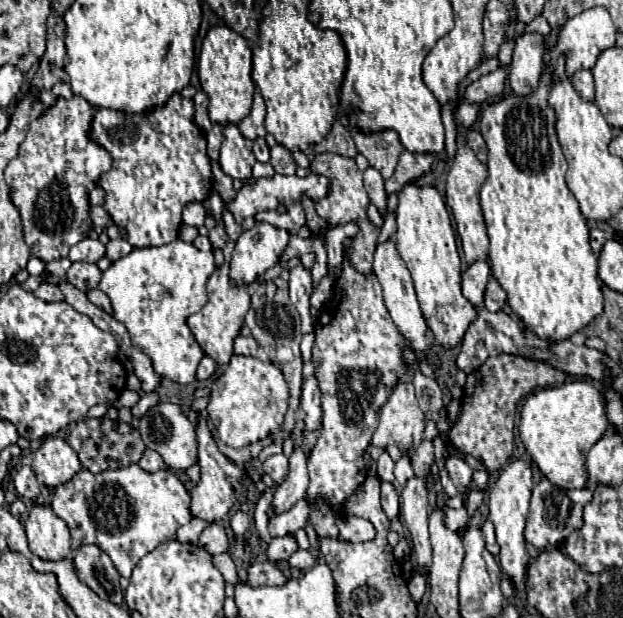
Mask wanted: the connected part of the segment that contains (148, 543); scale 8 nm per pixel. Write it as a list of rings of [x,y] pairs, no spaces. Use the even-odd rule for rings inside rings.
[[[131,464],[127,468],[107,470],[93,474],[87,468],[81,468],[69,482],[55,488],[51,508],[53,512],[63,518],[71,530],[71,550],[77,550],[83,544],[95,544],[99,550],[103,550],[115,564],[117,572],[125,578],[131,576],[131,570],[137,566],[137,562],[155,550],[155,546],[175,540],[175,532],[191,520],[189,512],[189,494],[181,480],[171,470],[161,470],[155,474],[143,472],[137,464]]]

